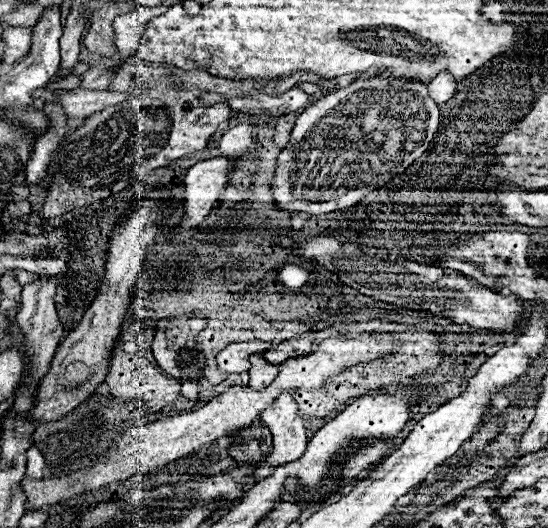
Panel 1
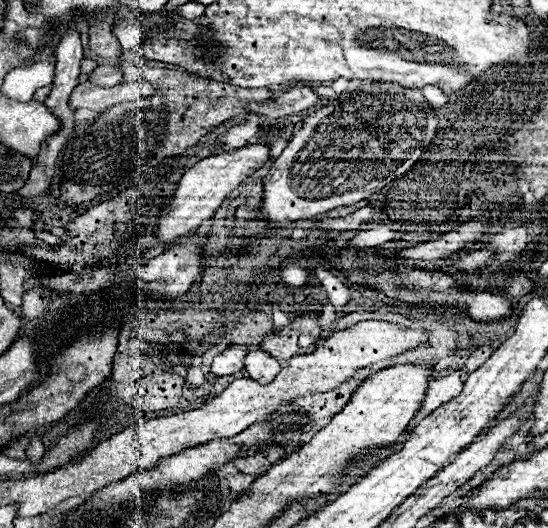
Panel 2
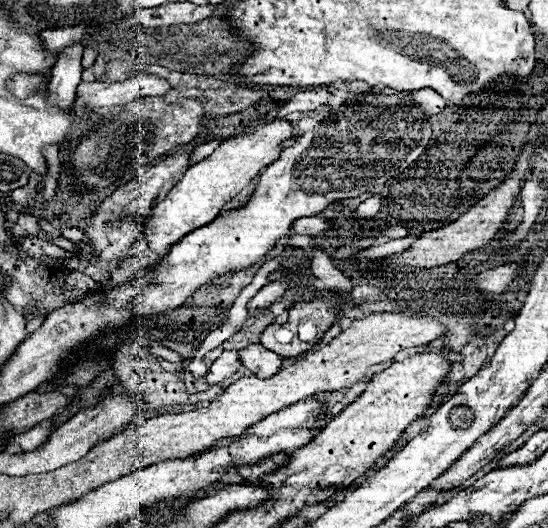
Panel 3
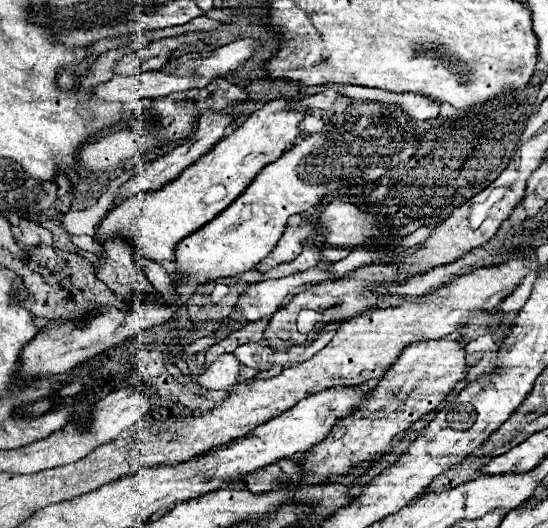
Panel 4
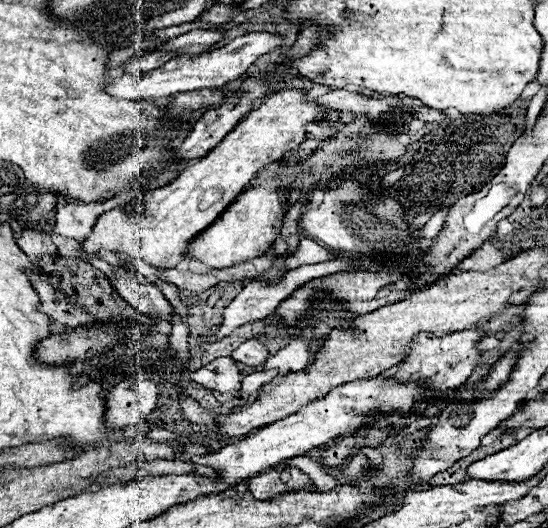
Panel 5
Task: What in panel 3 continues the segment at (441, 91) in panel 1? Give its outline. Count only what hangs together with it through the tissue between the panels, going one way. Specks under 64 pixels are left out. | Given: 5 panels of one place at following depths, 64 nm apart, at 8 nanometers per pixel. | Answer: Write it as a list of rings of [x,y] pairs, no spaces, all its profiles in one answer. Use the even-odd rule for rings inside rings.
[[[418,90],[418,92],[407,93],[407,95],[412,96],[426,118],[432,118],[432,116],[440,114],[446,106],[444,98],[440,98],[434,90]]]

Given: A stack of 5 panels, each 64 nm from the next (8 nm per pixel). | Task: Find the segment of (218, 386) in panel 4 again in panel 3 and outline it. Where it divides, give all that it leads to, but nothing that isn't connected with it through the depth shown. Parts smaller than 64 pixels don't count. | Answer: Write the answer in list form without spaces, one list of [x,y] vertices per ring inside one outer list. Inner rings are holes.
[[[226,350],[210,366],[208,374],[204,376],[204,382],[210,386],[222,386],[224,380],[232,376],[238,368],[240,368],[240,356],[236,354],[236,350]]]

